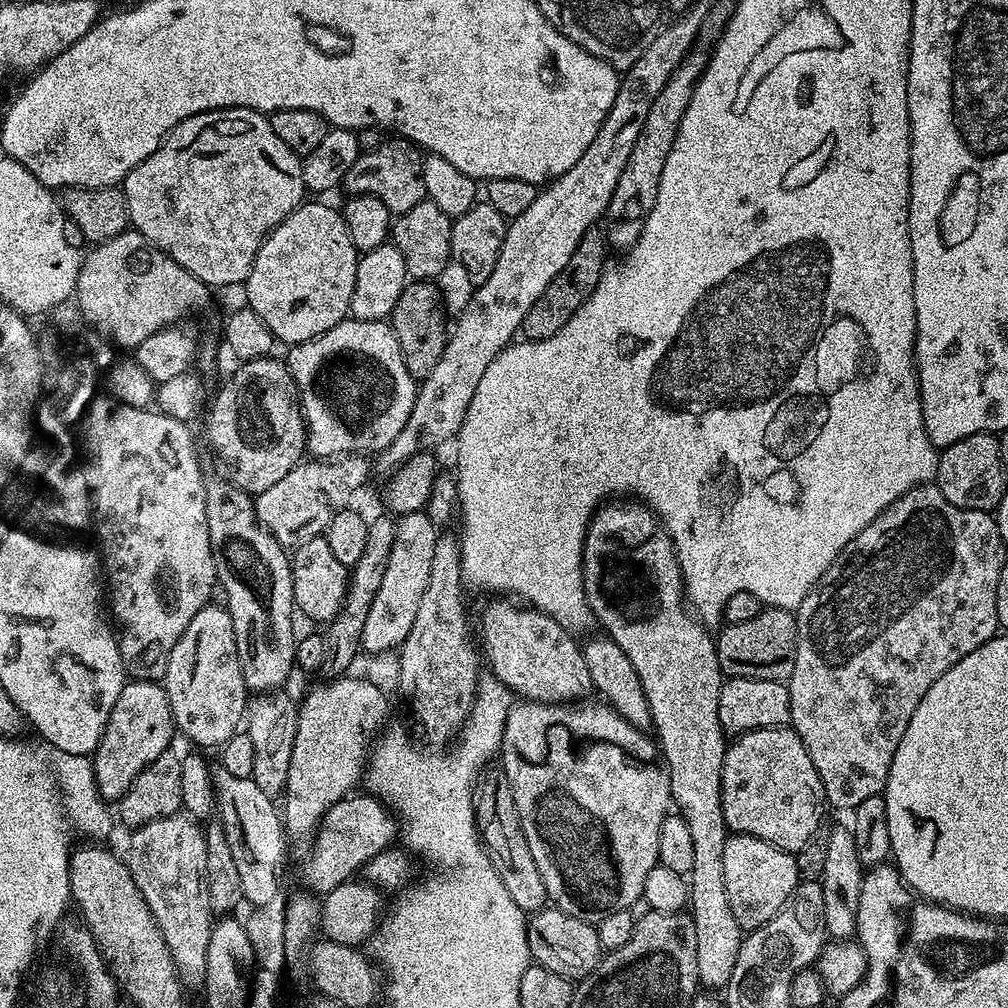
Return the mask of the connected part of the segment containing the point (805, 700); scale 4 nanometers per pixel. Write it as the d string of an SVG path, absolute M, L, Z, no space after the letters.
M935 482L917 484L898 497L881 516L870 522L870 526L866 526L866 530L862 530L847 544L834 565L835 571L827 577L826 582L809 592L800 607L795 609L794 674L786 682L792 715L790 727L806 746L810 762L814 762L814 770L818 770L818 778L822 778L824 799L831 807L833 804L836 808L855 810L858 802L866 802L866 798L874 798L883 793L886 778L890 774L890 762L894 762L894 750L898 750L898 742L902 742L902 734L906 734L906 726L910 726L910 718L914 718L914 710L918 710L918 702L922 702L926 690L930 690L930 686L934 686L934 682L938 682L938 678L942 678L942 674L946 674L946 670L950 670L954 662L962 662L962 658L966 658L970 650L978 650L978 646L997 635L1000 623L998 610L994 610L994 597L1002 566L1006 562L1004 552L1006 545L998 534L996 518L991 511L959 508L954 506L954 502L946 502L942 490L938 490Z

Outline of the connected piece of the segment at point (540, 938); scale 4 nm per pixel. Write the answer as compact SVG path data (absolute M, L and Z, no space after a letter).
M548 906L545 912L538 913L536 917L533 915L527 921L527 932L531 959L546 970L554 970L554 974L562 974L576 982L589 976L600 965L602 949L595 923L579 920L555 906Z

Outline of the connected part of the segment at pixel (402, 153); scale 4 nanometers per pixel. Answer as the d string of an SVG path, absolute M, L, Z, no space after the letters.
M385 138L378 150L360 153L354 166L350 166L350 174L346 174L342 188L348 196L370 194L374 198L379 198L393 217L401 216L426 198L422 182L423 165L424 156L421 149L411 140Z

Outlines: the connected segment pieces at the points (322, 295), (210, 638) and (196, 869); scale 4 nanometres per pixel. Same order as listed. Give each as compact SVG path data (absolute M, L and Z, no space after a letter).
M301 203L264 239L246 281L247 307L252 308L266 326L270 326L279 343L281 340L287 346L305 344L307 340L338 326L338 322L349 315L350 298L354 294L358 253L354 242L350 242L343 211L328 204L308 203Z
M227 607L204 608L194 622L190 622L184 637L170 654L162 683L168 691L170 710L179 735L189 736L194 743L216 750L235 732L241 731L246 716L244 703L250 697L250 692L244 684L234 626L231 625Z
M177 814L137 828L131 836L126 863L134 878L134 886L138 886L158 926L160 937L166 942L174 966L178 970L203 970L206 966L206 950L210 946L210 934L214 923L214 905L210 902L210 894L206 890L206 842L201 825L187 815Z

